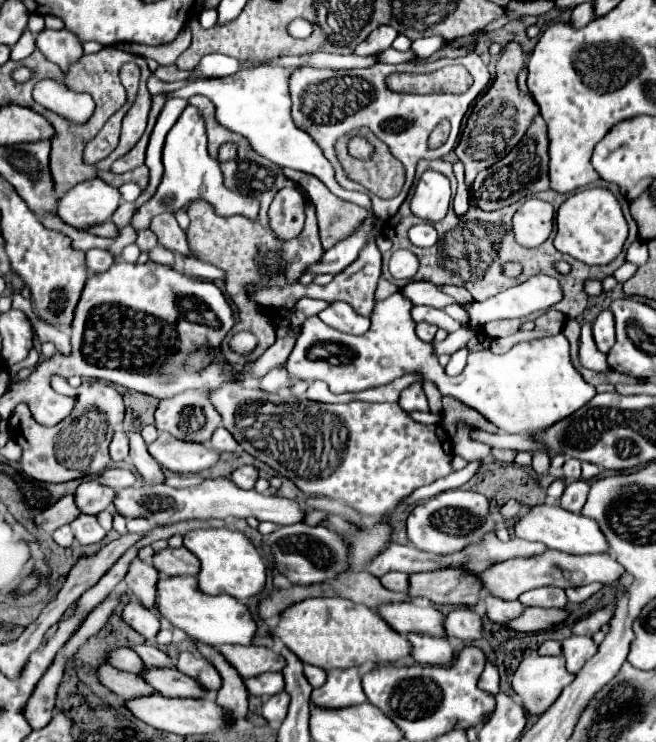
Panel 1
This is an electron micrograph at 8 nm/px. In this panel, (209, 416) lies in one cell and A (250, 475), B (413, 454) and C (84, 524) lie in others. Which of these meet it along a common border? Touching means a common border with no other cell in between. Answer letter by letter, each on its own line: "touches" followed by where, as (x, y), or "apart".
A: apart
B: touches (214, 407)
C: apart

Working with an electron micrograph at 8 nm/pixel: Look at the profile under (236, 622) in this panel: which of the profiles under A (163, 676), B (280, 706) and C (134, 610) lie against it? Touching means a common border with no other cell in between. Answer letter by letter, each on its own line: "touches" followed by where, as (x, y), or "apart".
A: apart
B: apart
C: touches (158, 616)

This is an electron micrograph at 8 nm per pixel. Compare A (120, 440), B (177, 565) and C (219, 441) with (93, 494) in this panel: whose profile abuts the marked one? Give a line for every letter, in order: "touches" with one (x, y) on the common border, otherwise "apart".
A: apart
B: apart
C: apart

